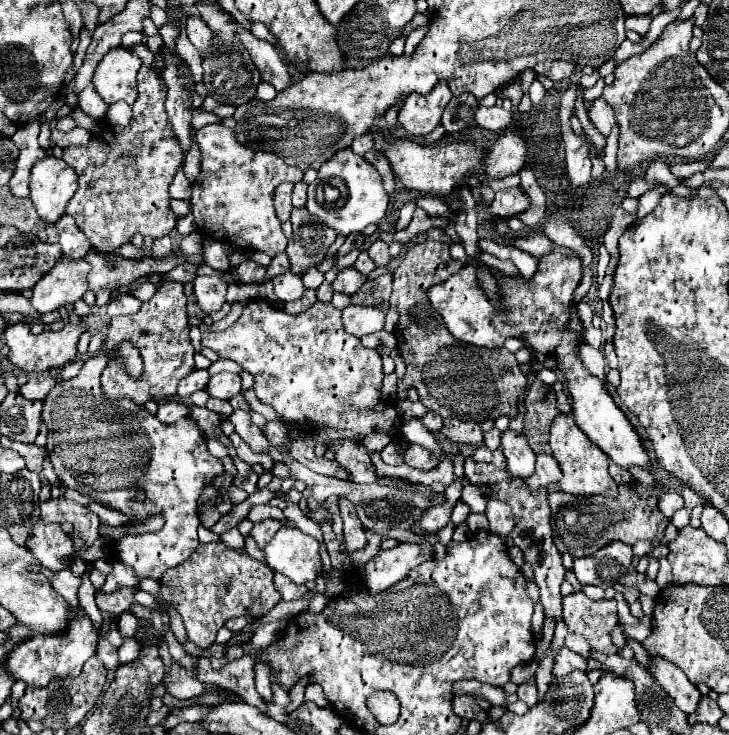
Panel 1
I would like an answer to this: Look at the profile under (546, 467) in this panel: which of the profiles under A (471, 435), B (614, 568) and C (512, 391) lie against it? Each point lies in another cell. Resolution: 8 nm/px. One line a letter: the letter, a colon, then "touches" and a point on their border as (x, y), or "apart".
A: apart
B: apart
C: apart

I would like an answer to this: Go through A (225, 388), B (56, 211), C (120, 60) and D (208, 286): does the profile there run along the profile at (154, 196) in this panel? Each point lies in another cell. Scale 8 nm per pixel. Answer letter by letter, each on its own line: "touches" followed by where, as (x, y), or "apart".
A: apart
B: touches (76, 180)
C: touches (136, 85)
D: apart

